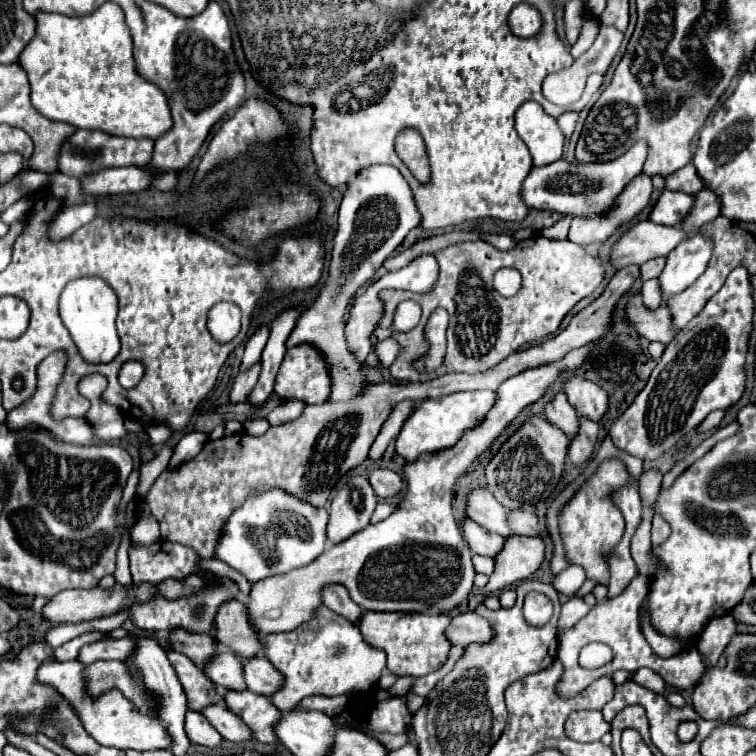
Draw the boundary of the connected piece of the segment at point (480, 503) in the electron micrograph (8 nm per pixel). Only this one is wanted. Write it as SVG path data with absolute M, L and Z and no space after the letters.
M478 488L468 496L468 516L482 528L496 532L504 538L514 536L508 526L508 510L494 498L488 488Z

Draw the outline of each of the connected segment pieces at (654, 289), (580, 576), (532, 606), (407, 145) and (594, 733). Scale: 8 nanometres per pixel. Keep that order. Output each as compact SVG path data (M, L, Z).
M648 280L642 286L642 300L646 300L646 308L654 310L660 306L660 298L658 298L658 280Z
M570 566L558 576L554 576L554 588L566 596L574 596L578 588L584 584L584 580L586 580L586 572L580 566Z
M530 592L524 600L524 616L530 624L546 624L552 616L550 600L538 592Z
M402 130L396 136L396 154L400 160L412 170L416 180L422 184L430 180L430 167L426 144L416 130Z
M572 712L566 722L566 736L579 742L600 740L600 736L610 731L611 725L606 724L600 712Z

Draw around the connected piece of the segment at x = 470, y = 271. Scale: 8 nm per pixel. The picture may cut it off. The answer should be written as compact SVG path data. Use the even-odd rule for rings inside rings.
M532 236L530 240L520 240L510 252L502 252L492 244L482 240L464 242L456 246L448 246L438 250L436 260L440 264L440 276L436 286L426 294L400 292L390 290L382 292L382 300L386 302L384 318L380 326L390 328L394 310L402 300L414 300L422 306L422 318L418 326L410 332L394 332L392 336L404 346L402 354L390 366L392 378L398 382L426 382L450 372L486 372L506 360L512 352L518 352L520 346L538 342L544 336L554 334L560 328L564 316L582 300L588 298L604 280L606 268L598 256L588 254L582 246L572 244L570 240L548 240L544 236ZM520 260L520 266L518 266ZM510 266L518 268L522 274L522 288L516 296L504 298L492 288L492 276L496 270ZM460 278L462 278L462 308L460 302ZM434 308L446 308L450 314L448 324L448 350L440 368L432 372L414 370L412 362L426 354L426 338L424 326Z

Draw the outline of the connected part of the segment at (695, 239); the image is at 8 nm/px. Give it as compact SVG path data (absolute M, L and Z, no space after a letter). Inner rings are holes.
M694 234L690 236L690 240L684 240L684 244L678 244L678 248L670 252L666 266L658 276L662 306L666 304L668 298L694 284L698 276L706 270L708 260L710 260L710 240L706 240L704 236Z

